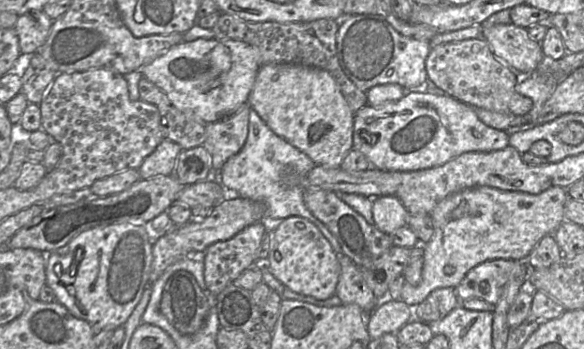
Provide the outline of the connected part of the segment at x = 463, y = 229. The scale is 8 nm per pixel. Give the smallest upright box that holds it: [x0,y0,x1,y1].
[400,186,568,307]

